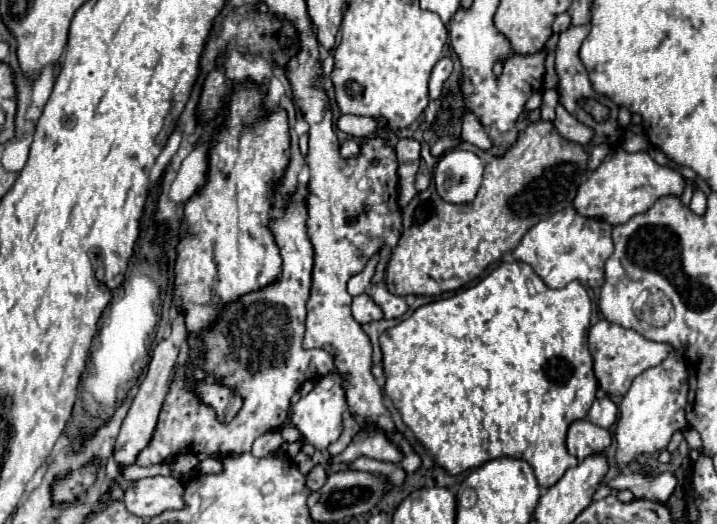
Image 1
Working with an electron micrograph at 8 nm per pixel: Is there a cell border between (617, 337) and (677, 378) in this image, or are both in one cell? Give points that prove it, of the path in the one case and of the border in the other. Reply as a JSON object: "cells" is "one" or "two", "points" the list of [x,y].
{"cells":"two","points":[[620,399],[628,393],[633,381],[640,374],[643,374],[648,368],[658,366],[673,351]]}

